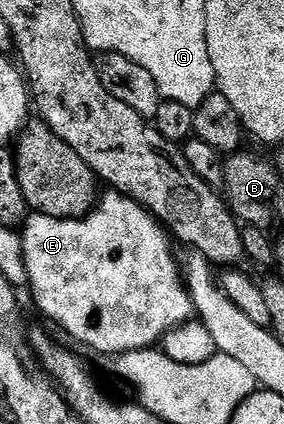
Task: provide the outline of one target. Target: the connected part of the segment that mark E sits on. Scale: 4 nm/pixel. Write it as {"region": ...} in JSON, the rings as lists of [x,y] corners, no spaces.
{"region":[[[114,189],[106,193],[98,196],[95,206],[82,219],[28,214],[21,227],[21,238],[29,291],[35,294],[36,305],[65,334],[103,355],[114,357],[127,351],[154,348],[173,328],[183,326],[192,318],[193,308],[180,264],[175,264],[171,256],[164,228],[139,203]]]}

